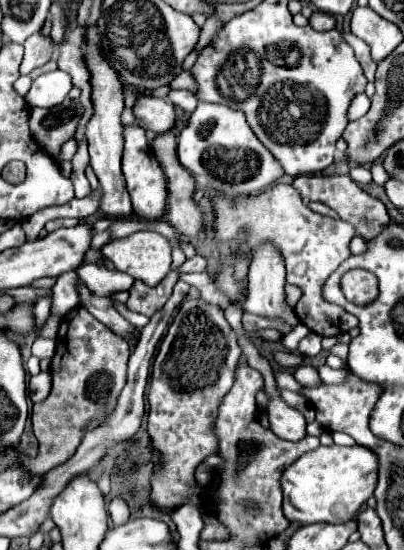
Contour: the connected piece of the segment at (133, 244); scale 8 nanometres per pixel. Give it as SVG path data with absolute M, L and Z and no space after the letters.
M137 231L123 239L113 239L101 247L101 253L117 265L117 271L131 275L133 279L141 279L147 285L157 285L171 269L171 245L169 241L155 231Z

